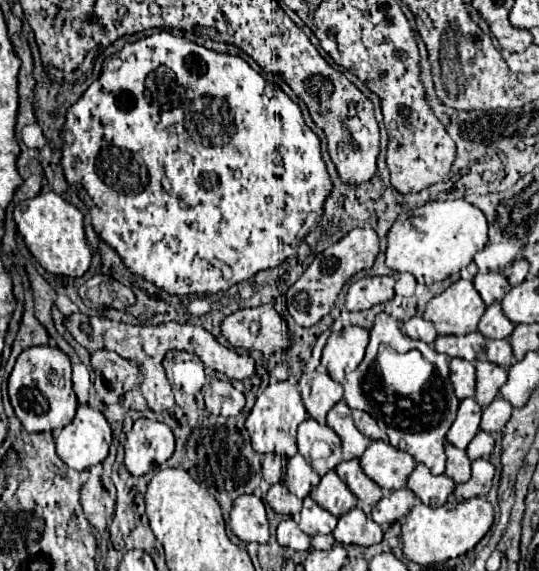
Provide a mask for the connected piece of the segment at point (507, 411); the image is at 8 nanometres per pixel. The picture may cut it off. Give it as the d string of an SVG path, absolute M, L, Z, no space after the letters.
M496 398L490 406L486 406L482 410L482 422L480 422L480 430L484 432L500 432L506 422L510 420L512 414L512 406L510 402L506 402L504 398Z

